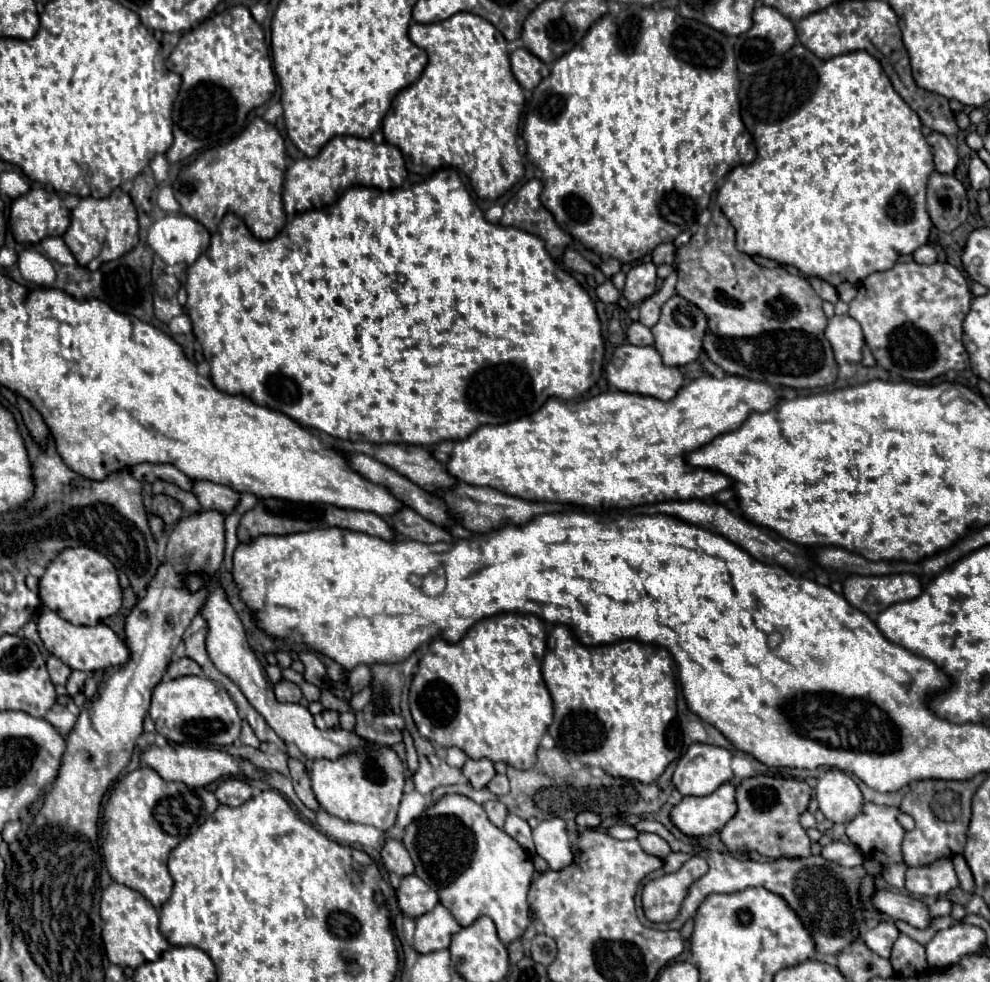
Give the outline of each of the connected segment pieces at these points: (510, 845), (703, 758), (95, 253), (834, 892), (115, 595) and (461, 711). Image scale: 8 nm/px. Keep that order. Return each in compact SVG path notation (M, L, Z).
M444 795L438 803L430 805L420 819L412 821L406 827L402 843L416 865L416 875L424 879L438 893L440 903L448 907L448 911L462 927L468 927L478 917L486 915L494 921L498 929L498 937L504 945L510 945L512 941L524 935L526 927L530 925L530 917L528 917L530 909L526 895L530 889L534 865L528 853L510 835L506 835L502 829L490 823L482 805L462 795Z
M694 743L678 761L674 785L682 795L710 795L722 783L732 781L732 753L724 747Z
M122 189L112 191L106 199L84 197L72 211L72 223L64 233L64 243L76 257L76 263L96 271L102 263L114 261L138 245L138 215L128 193Z
M700 851L698 855L702 855L708 861L710 869L704 877L700 877L690 887L690 893L682 905L682 911L672 923L664 923L664 925L652 923L644 917L642 891L638 889L635 897L636 913L644 927L660 929L660 931L682 929L682 925L690 917L696 915L696 909L710 893L738 893L748 887L764 887L764 889L780 895L788 903L788 907L798 915L802 925L810 931L818 953L836 955L836 953L846 951L852 945L852 941L860 939L864 909L860 905L858 891L860 891L862 877L866 875L864 867L848 869L834 861L824 859L822 855L810 855L804 859L774 859L774 861L766 861L766 863L758 863L758 861L750 861L750 859L744 863L744 861L738 861L730 855L716 853L716 851Z
M88 547L64 549L48 567L40 579L38 595L42 605L56 611L62 619L74 625L96 625L102 619L114 615L122 605L122 589L112 563Z
M508 613L508 615L498 615L498 617L488 617L488 619L482 619L480 623L476 623L460 643L446 643L444 639L434 639L430 645L428 645L428 651L424 653L424 657L420 659L420 665L418 665L418 673L414 675L412 679L412 685L410 685L410 711L412 711L412 719L418 727L418 733L428 739L428 741L436 741L440 743L442 747L458 747L462 749L470 759L490 759L490 761L502 761L506 765L512 765L514 769L530 769L534 763L536 763L536 751L538 751L538 745L540 745L540 739L542 735L548 731L548 725L552 723L552 697L542 681L542 673L540 673L540 661L546 653L546 627L544 627L544 621L538 619L536 615L520 615L520 613Z

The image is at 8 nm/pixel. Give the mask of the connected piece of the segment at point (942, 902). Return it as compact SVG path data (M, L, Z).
M938 899L934 905L930 905L932 917L944 917L944 915L950 915L950 911L952 911L950 899Z

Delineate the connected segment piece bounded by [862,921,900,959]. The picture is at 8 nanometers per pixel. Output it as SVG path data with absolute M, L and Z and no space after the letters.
M882 921L878 927L866 931L862 937L864 937L864 941L868 943L868 947L872 951L876 951L880 957L888 959L890 957L890 949L892 949L894 941L898 939L898 935L900 935L900 931L896 929L894 923Z

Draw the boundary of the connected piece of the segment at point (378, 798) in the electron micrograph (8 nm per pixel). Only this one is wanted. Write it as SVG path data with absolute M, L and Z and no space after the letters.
M366 741L364 747L346 753L342 757L338 757L336 761L330 759L316 759L312 763L312 789L316 793L318 803L322 805L322 809L334 817L340 817L344 821L352 821L352 823L362 823L362 825L372 825L376 829L390 829L394 825L396 813L398 813L398 805L402 799L402 787L404 787L404 765L400 761L400 757L396 755L396 751L390 745L382 745L382 743L374 743L374 741Z

